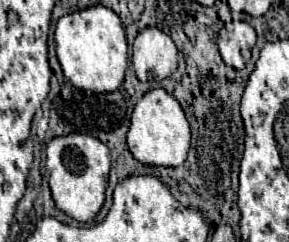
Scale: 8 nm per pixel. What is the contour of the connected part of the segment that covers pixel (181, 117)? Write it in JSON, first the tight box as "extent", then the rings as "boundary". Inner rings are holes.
{"extent":[128,89,190,167],"boundary":[[[164,89],[148,91],[132,111],[128,147],[136,161],[156,167],[178,167],[186,161],[190,149],[190,125],[180,103]]]}

